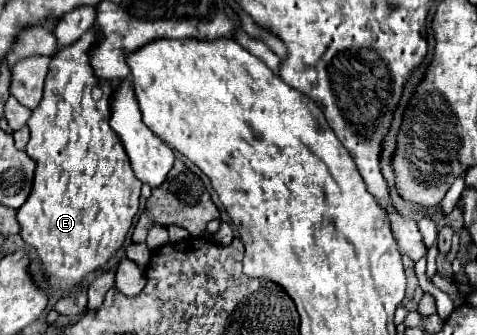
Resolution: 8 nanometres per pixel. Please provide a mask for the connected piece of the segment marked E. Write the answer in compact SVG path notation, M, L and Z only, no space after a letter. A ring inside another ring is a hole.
M90 27L76 43L72 43L72 47L64 47L64 49L60 49L60 51L54 53L54 57L52 57L52 61L50 61L50 71L48 71L48 77L46 77L44 97L42 97L40 105L32 111L32 115L30 115L30 119L28 119L30 141L28 141L28 145L26 145L26 153L28 153L32 159L36 159L38 165L36 165L36 175L34 175L32 193L30 193L28 201L18 209L18 215L16 215L16 217L18 217L18 223L20 223L20 235L22 235L22 239L26 241L26 245L30 245L30 247L36 249L36 253L38 253L38 257L40 257L44 269L46 269L46 273L50 273L48 285L60 287L60 289L64 289L64 291L70 291L70 289L78 287L78 281L80 281L86 273L98 271L98 269L122 247L124 237L126 237L128 229L132 227L134 215L138 213L138 207L140 207L138 201L140 201L140 187L142 187L142 183L134 177L134 171L130 169L126 151L124 151L124 147L122 147L118 135L116 135L114 129L110 127L110 113L112 113L112 111L110 111L110 99L112 99L114 87L112 87L112 83L108 83L108 81L98 81L96 75L94 75L94 71L92 71L92 67L90 67L88 55L90 55L92 47L96 47L96 41L98 41L98 39L96 39L96 27ZM96 85L102 87L102 91L104 91L102 99L98 99L98 101L94 101L94 99L90 97L90 91L92 91L92 87L96 87Z

